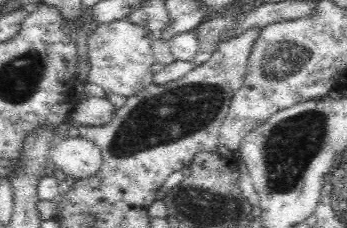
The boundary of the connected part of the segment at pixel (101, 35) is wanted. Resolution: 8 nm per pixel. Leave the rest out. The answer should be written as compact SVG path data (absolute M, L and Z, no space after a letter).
M128 18L100 24L95 32L87 35L90 70L87 81L105 91L105 94L133 96L154 84L151 66L156 63L151 52L154 35L145 26L139 26Z

